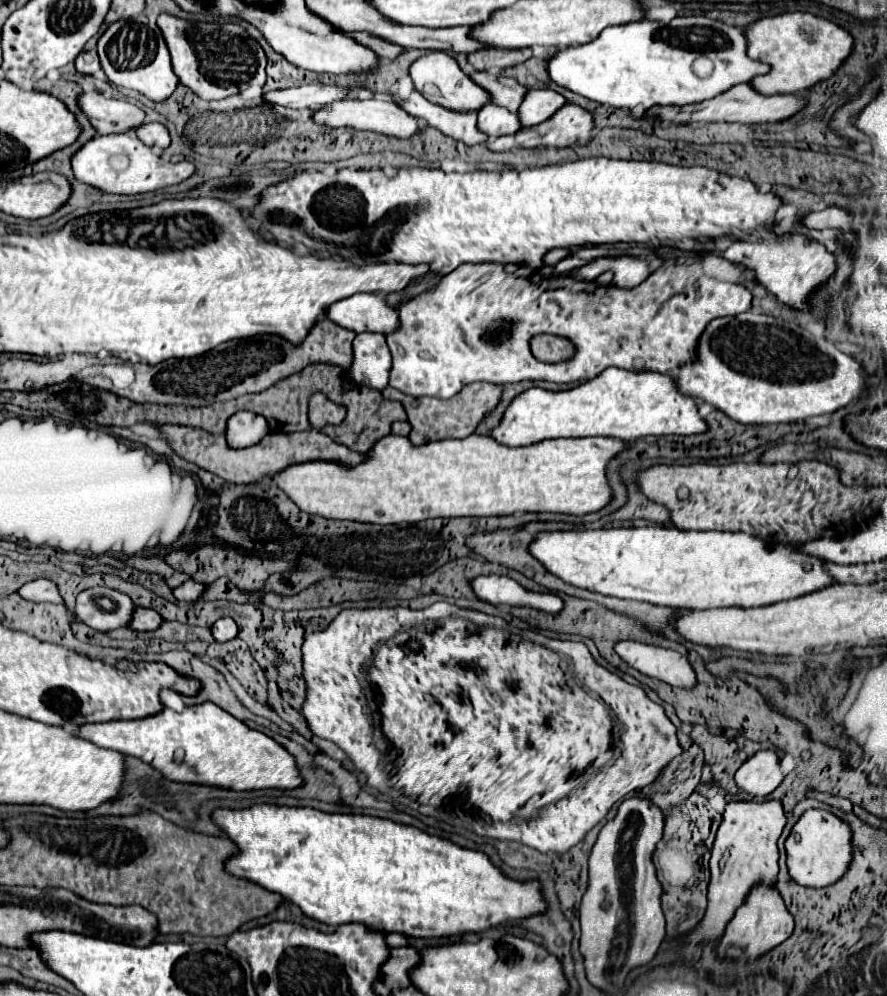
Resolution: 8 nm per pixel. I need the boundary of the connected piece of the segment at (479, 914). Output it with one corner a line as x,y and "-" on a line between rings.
263,803
263,805
253,805
247,809
215,809
213,811
213,821
215,825
237,845
237,853
231,855
231,859
227,859
227,871
235,877
243,877
243,879
251,879
255,883
259,883
261,887
279,893
281,897
285,897
287,901
295,903
307,917
321,921
325,925
341,925
341,923
365,923
369,927
375,927
377,931
397,931
403,935
411,935
411,937
447,937
447,935
457,935
457,933
481,933
489,927
497,927
503,921
515,921
515,919
523,919
535,913
543,913
545,911
545,901
541,899
539,893
539,883
537,881
529,881
529,883
517,883
513,879
507,879
489,859
485,853
481,851
471,851
471,849
463,849
451,841
427,835
415,827
409,825
401,825
395,823
391,819
381,819
381,817
371,817
371,815
351,815
351,813
323,813
319,809
309,809
309,807
285,807
285,805
271,805
271,803

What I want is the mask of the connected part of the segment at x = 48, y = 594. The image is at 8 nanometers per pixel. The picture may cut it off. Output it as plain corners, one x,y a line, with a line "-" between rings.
35,579
35,581
29,581
27,585
19,587
17,591
19,597
27,599
27,601
49,601
49,603
63,603
59,591
57,591
57,585
49,579

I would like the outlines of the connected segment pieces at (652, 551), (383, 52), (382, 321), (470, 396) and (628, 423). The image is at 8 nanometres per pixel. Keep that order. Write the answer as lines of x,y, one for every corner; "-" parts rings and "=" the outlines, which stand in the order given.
611,527
611,529
585,529
585,531
541,531
531,541
531,555
537,557
547,571
563,581
613,595
621,599
647,601
671,609
715,609
715,607
761,607
785,599
801,597
833,583
823,569
823,561
811,555
801,555
791,547
767,547
761,539
743,533
717,533
717,531
681,531
677,527
=
353,33
355,41
361,41
363,45
367,45
369,49
373,49
381,61
393,61
397,59
405,49
395,45
395,43
387,43
385,39
379,39
375,35
367,35
367,33
=
355,293
347,299
335,301
333,307
325,311
327,319
333,319
335,325
361,331
379,331
383,335
397,329
397,309
389,307
385,299
377,293
=
471,383
467,387
463,387
455,397
451,397
447,403
443,399
433,399
433,397
421,397
421,399
413,399
403,395
401,391
395,391
393,387
385,387
383,391
385,399
395,399
399,403
403,403
409,423
411,423
411,433
409,439
413,445
423,445
429,441
439,441
439,439
463,439
467,435
471,435
477,427
477,423
483,419
483,415
493,409
499,401
501,395
501,387
499,385
491,385
491,383
=
609,367
595,379
589,379
567,391
547,391
539,387
525,389
505,409
499,425
489,433
501,445
533,445
555,437
617,437
635,441
647,435
693,435
703,433
705,421
697,413
695,399
675,391
669,375
655,371
625,371

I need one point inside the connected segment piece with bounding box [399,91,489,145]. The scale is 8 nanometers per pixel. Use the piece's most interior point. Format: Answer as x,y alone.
460,126

